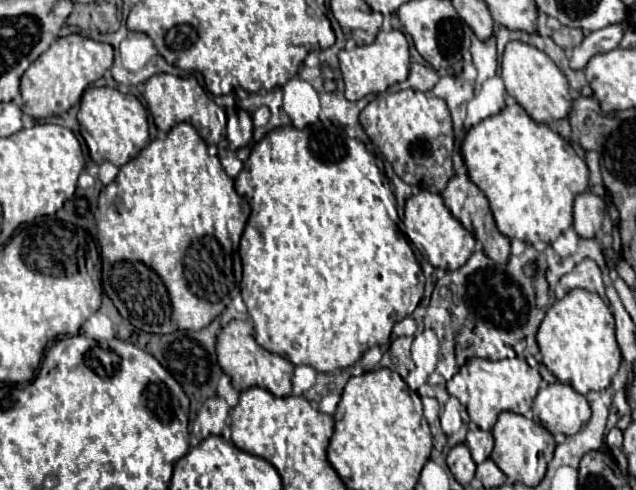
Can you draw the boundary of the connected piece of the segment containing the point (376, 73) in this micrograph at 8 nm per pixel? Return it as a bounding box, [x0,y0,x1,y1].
[339,30,411,102]

